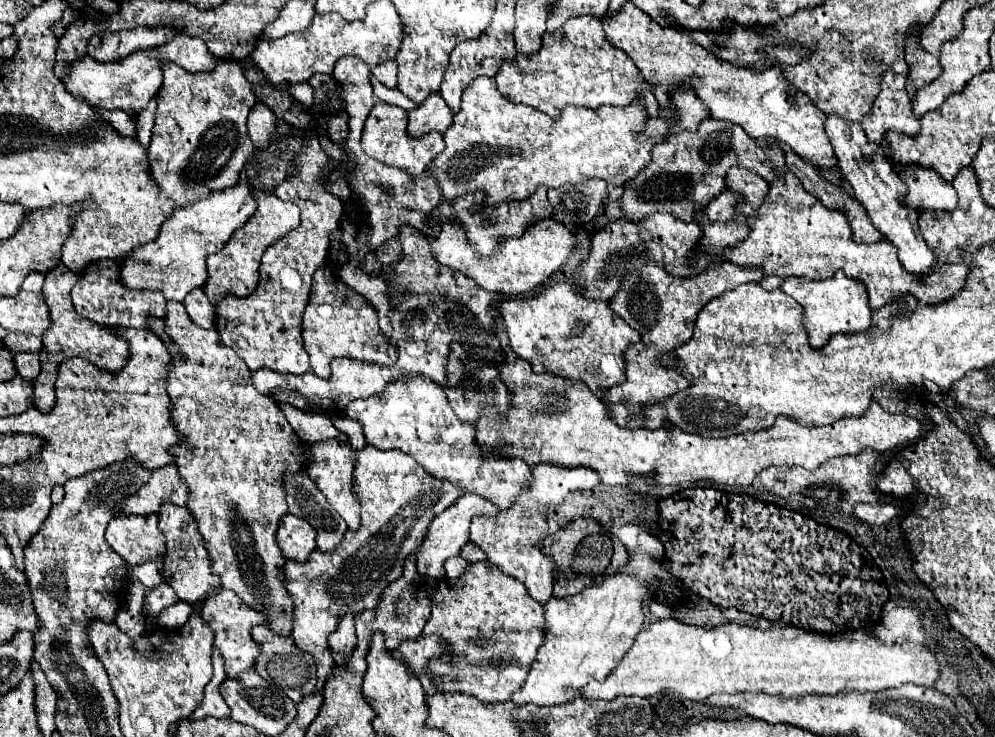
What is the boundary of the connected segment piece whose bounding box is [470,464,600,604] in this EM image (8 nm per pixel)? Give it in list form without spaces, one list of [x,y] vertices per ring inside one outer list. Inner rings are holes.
[[[548,464],[534,466],[532,480],[522,490],[522,496],[518,496],[518,500],[514,502],[516,506],[500,510],[494,518],[490,516],[474,518],[470,526],[470,540],[488,554],[488,560],[492,564],[496,564],[504,574],[518,578],[526,586],[530,596],[544,604],[552,596],[554,586],[554,562],[548,556],[544,556],[538,548],[538,544],[548,536],[546,514],[550,506],[562,504],[568,492],[592,490],[598,484],[600,484],[598,474],[584,466],[578,468],[558,468]]]

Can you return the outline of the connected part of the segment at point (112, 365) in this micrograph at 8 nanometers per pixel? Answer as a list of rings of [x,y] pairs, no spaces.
[[[62,262],[50,270],[46,274],[46,282],[44,282],[44,302],[50,310],[50,328],[46,330],[46,334],[42,336],[42,350],[40,350],[40,366],[42,372],[40,376],[34,380],[34,408],[40,412],[48,412],[50,408],[54,408],[56,402],[56,394],[54,394],[54,382],[58,378],[58,368],[66,358],[74,358],[80,356],[88,362],[92,362],[98,370],[104,372],[120,372],[128,358],[130,358],[130,346],[128,342],[120,336],[114,334],[114,328],[110,326],[98,326],[96,322],[90,322],[88,318],[78,316],[78,312],[72,306],[70,300],[70,292],[78,282],[78,274],[70,272],[66,266],[62,266]]]

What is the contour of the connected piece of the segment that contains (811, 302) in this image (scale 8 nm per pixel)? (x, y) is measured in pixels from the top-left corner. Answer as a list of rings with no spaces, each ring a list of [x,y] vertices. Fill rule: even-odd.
[[[842,270],[828,280],[804,280],[804,278],[784,278],[780,290],[792,296],[802,306],[802,324],[808,334],[812,348],[822,348],[834,334],[854,334],[870,328],[870,308],[866,302],[866,288],[862,282],[848,278]]]

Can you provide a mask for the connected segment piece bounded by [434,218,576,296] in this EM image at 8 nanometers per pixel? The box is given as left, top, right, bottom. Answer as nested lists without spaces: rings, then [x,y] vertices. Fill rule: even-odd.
[[[546,218],[530,226],[520,238],[504,238],[498,246],[498,256],[482,260],[474,254],[472,246],[464,236],[462,226],[446,224],[440,230],[440,236],[434,242],[440,242],[440,262],[452,270],[460,270],[468,278],[472,278],[478,286],[498,292],[498,294],[522,294],[546,282],[562,264],[566,264],[572,248],[574,248],[574,234],[562,224],[554,222],[554,218]]]

